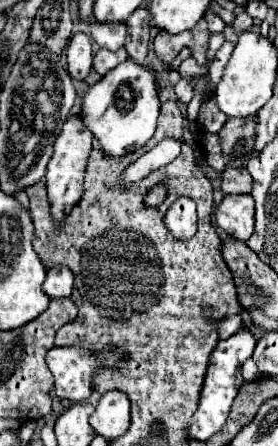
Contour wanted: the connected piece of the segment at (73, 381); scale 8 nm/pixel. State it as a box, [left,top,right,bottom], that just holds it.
[46,344,128,402]

